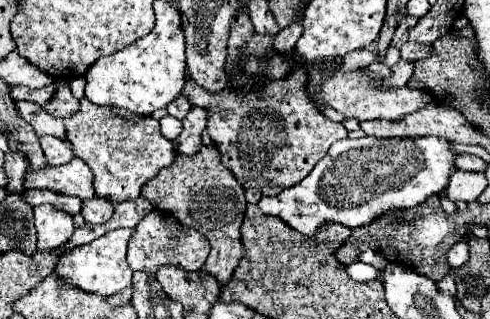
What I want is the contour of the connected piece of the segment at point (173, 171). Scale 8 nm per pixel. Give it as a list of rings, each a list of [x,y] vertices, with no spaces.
[[[208,131],[202,133],[202,147],[198,155],[178,155],[170,167],[164,167],[150,183],[144,183],[142,197],[146,197],[156,211],[174,215],[184,227],[194,227],[208,237],[212,253],[208,255],[202,271],[214,275],[222,285],[232,277],[232,271],[244,255],[242,247],[242,219],[246,211],[246,197],[240,183],[234,179],[232,171],[222,165],[220,151],[214,147]]]

